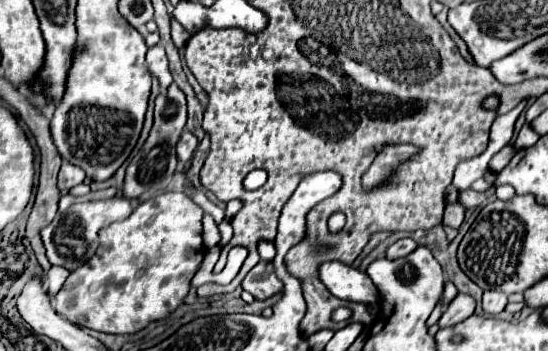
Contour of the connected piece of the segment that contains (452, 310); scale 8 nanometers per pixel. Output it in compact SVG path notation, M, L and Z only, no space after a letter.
M459 293L447 307L447 311L441 315L439 319L439 327L453 327L461 321L465 321L467 317L471 317L475 311L475 299L471 299L469 295Z

